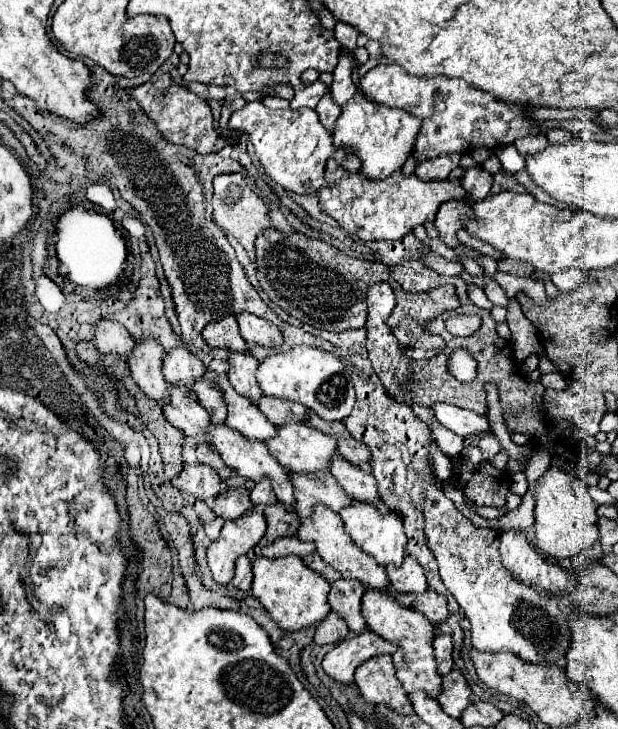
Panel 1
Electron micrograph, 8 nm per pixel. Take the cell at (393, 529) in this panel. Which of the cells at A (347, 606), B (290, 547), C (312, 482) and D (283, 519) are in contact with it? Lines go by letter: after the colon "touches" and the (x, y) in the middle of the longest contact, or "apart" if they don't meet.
A: apart
B: apart
C: touches (346, 506)
D: apart

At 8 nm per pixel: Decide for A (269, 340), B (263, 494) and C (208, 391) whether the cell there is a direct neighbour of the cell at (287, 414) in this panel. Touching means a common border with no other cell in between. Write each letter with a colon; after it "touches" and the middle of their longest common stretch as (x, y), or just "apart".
A: apart
B: apart
C: apart

